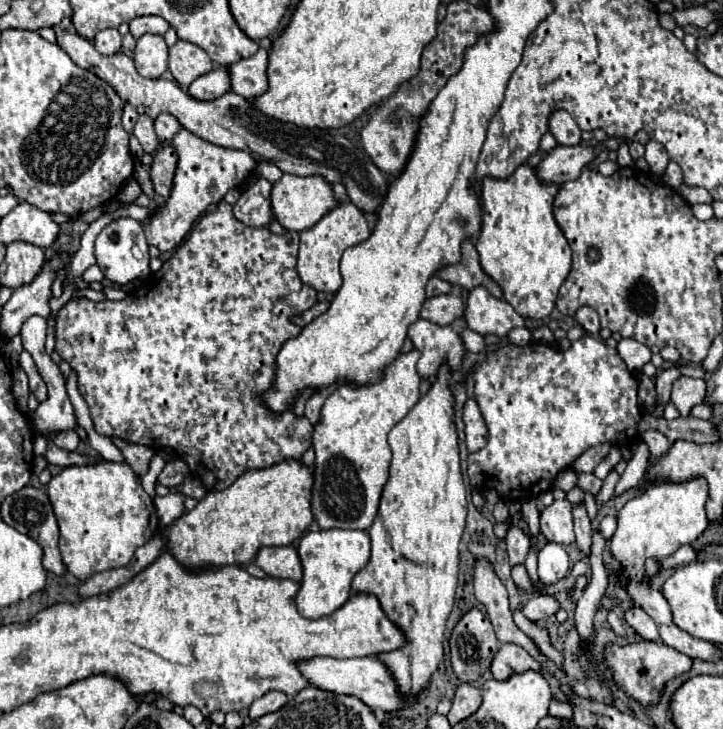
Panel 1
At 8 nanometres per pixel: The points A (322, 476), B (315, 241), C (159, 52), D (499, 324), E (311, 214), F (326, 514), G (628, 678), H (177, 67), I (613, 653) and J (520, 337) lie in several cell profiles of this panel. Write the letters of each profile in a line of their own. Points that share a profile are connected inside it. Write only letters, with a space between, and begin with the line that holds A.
A F
B
C
D
E
G I
H
J

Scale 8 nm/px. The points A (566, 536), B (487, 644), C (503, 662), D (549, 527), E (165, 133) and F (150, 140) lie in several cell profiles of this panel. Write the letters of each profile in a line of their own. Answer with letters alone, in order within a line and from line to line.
A D
B
C
E
F

